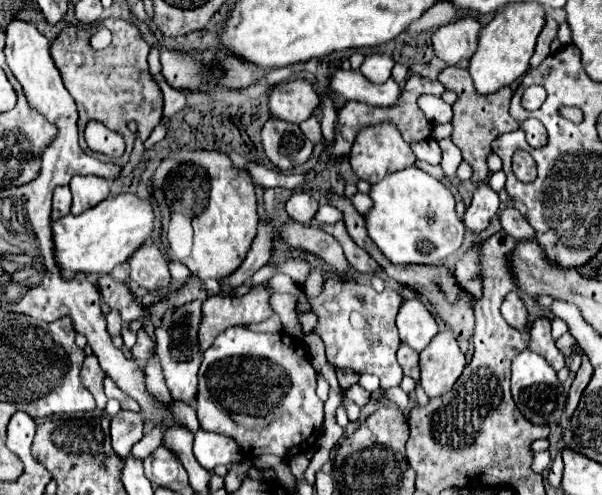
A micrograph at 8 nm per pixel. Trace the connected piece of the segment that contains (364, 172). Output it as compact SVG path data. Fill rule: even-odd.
M382 123L382 125L374 125L374 127L366 127L358 133L354 145L352 145L352 151L350 151L350 165L352 165L352 171L368 181L370 185L376 185L378 181L382 181L388 173L396 173L404 167L414 167L416 165L416 157L410 149L408 143L404 143L400 139L400 133L394 125L390 123Z

